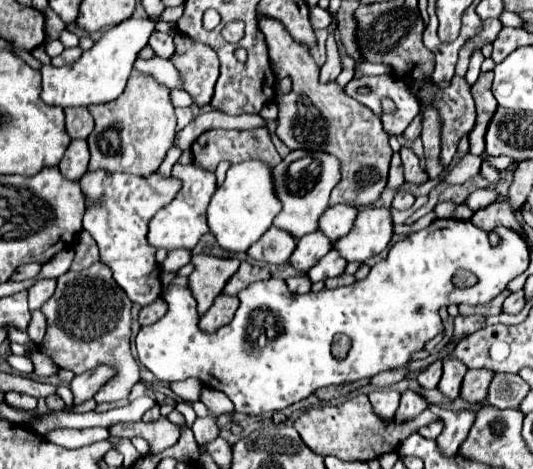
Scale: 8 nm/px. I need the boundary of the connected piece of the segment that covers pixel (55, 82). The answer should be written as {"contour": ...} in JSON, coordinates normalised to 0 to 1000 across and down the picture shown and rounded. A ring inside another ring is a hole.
{"contour":[[[242,36],[238,45],[201,62],[189,83],[167,104],[156,109],[156,117],[129,139],[118,143],[99,143],[99,139],[81,139],[77,160],[81,160],[81,198],[77,211],[88,224],[111,224],[111,228],[163,228],[174,220],[201,220],[220,211],[235,177],[246,160],[250,134],[261,117],[261,109],[276,96],[283,70],[291,62],[291,49],[283,41],[253,41]]]}

